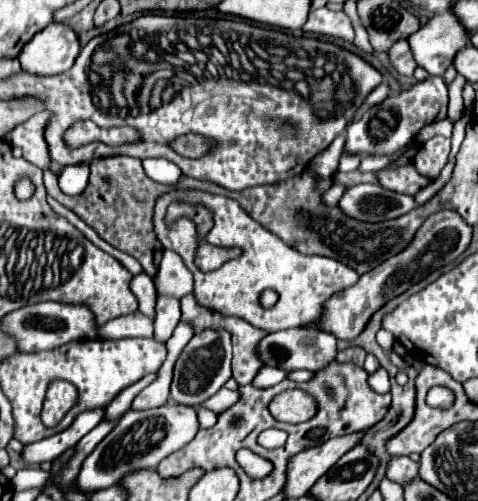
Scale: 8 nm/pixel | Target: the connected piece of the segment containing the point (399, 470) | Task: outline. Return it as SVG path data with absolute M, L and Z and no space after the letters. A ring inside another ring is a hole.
M391 455L389 465L387 465L387 477L391 481L397 481L399 485L405 485L413 477L417 477L417 469L419 469L419 465L415 461L411 461L409 457Z

